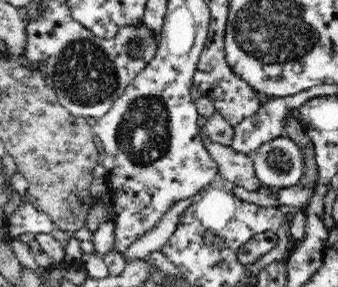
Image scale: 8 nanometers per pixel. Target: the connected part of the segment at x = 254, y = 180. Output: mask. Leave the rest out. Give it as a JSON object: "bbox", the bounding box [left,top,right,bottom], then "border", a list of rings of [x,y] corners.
{"bbox":[197,115,262,191],"border":[[[203,115],[197,117],[199,136],[201,136],[201,140],[203,140],[203,144],[205,144],[213,162],[218,166],[219,178],[229,186],[239,186],[247,191],[261,189],[262,183],[254,171],[254,162],[251,155],[239,153],[231,149],[229,145],[221,145],[216,141],[211,141],[200,129],[205,121],[206,117],[203,117]]]}

